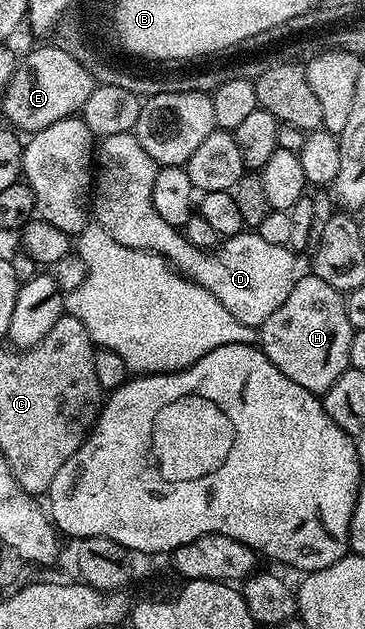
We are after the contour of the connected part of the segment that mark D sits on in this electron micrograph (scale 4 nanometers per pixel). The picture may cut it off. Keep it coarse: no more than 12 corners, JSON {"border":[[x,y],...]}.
{"border":[[134,132],[98,142],[93,217],[260,326],[297,280],[258,231],[199,249],[153,207]]}

